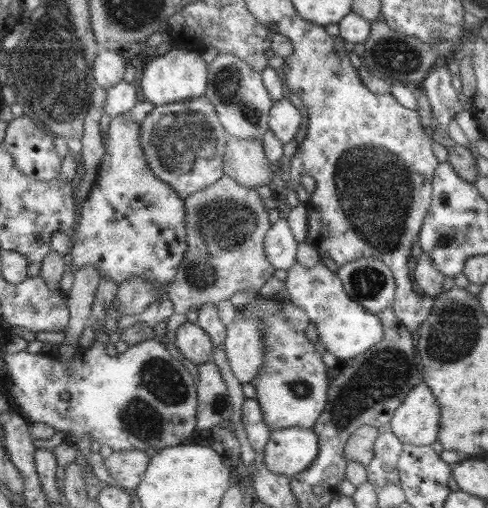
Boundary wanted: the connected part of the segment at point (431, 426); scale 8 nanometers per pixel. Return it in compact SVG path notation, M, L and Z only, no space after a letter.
M421 382L404 397L390 422L391 432L404 444L431 445L437 441L440 426L440 402L433 390Z

